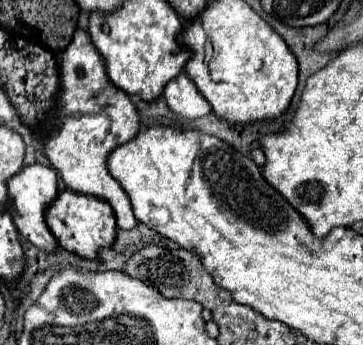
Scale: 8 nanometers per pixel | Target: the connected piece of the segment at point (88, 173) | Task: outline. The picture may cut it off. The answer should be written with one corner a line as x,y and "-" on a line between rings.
75,29
71,43
61,53
59,69
61,91
57,95
55,113
49,119
49,129
45,127
41,133
43,153
51,161
51,165
61,173
67,189
109,201
117,225
121,229
133,229
137,225
137,219
133,215
127,193
107,171
107,157
117,145
123,145
137,135
137,109
131,103
129,95
109,81
105,61
95,49
87,29

